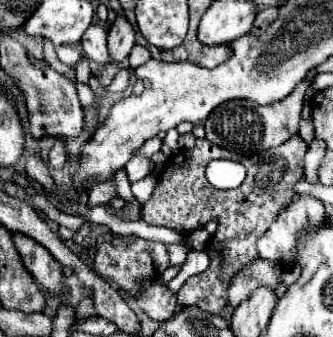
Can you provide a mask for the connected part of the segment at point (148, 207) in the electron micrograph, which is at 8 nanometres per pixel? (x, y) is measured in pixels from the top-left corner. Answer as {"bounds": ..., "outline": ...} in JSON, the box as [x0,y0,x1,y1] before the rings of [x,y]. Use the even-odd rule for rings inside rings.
{"bounds":[143,134,307,314],"outline":[[[295,134],[279,148],[271,148],[259,156],[239,156],[223,150],[209,140],[197,140],[191,150],[179,150],[173,154],[157,178],[157,186],[151,198],[143,204],[143,220],[153,226],[173,228],[179,234],[189,234],[203,228],[209,220],[217,220],[217,232],[207,244],[211,266],[201,280],[187,280],[177,292],[177,300],[183,306],[199,306],[205,312],[217,314],[227,304],[227,286],[243,266],[255,260],[257,240],[275,222],[277,214],[287,208],[295,196],[293,184],[303,178],[303,158],[307,152],[305,140]],[[215,158],[233,158],[247,168],[247,180],[237,190],[217,190],[205,178],[205,168]]]}

